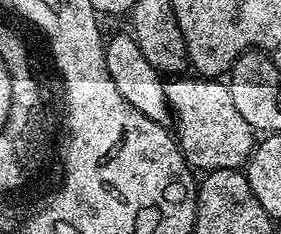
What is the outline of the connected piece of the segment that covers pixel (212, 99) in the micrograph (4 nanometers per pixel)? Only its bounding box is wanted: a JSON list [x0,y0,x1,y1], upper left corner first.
[166,74,256,174]

